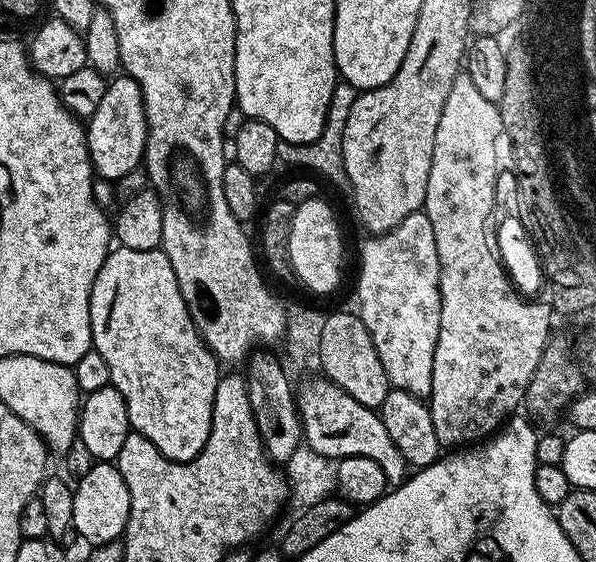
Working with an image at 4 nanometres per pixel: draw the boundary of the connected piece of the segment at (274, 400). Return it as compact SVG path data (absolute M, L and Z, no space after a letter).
M260 348L247 357L244 379L248 390L249 406L256 418L262 446L273 463L286 464L303 443L302 419L298 414L297 397L281 362L270 352Z

